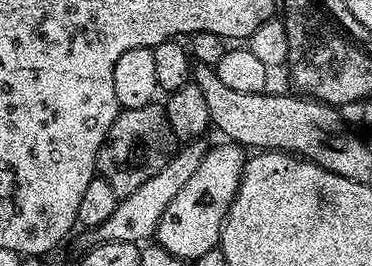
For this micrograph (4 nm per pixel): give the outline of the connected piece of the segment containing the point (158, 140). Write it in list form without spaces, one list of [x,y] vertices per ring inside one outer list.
[[[154,102],[138,108],[126,108],[118,111],[111,130],[107,130],[105,141],[97,155],[96,171],[99,176],[111,184],[117,197],[129,196],[147,178],[151,178],[175,151],[173,131],[167,122],[167,114],[160,103]]]

